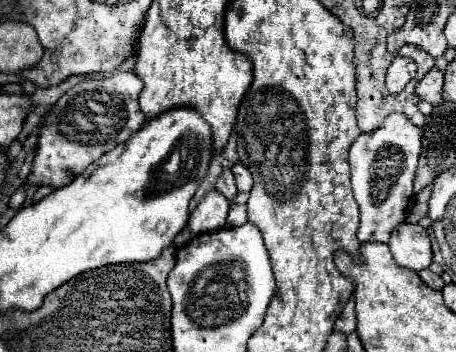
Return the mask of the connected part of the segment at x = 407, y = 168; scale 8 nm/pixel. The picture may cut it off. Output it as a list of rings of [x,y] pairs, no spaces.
[[[393,113],[383,125],[371,133],[361,133],[349,149],[351,185],[359,203],[361,223],[357,229],[359,241],[389,241],[391,231],[405,223],[407,207],[413,197],[413,177],[421,153],[421,129],[415,127],[403,113]]]

